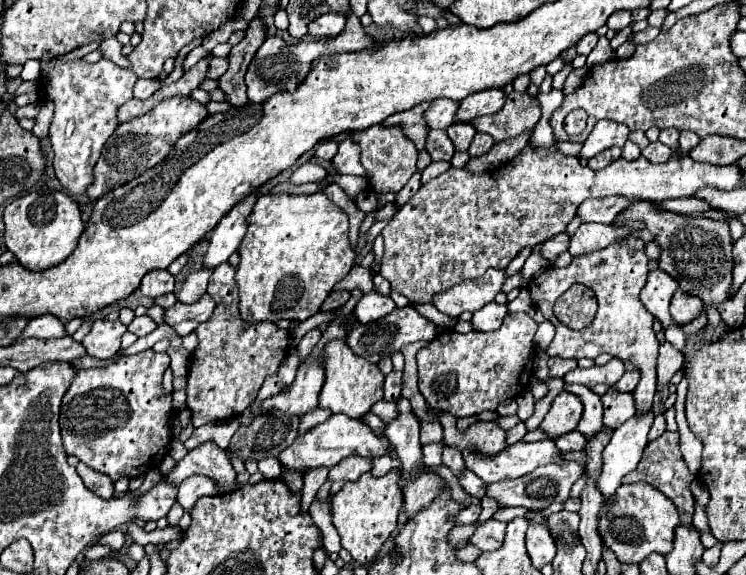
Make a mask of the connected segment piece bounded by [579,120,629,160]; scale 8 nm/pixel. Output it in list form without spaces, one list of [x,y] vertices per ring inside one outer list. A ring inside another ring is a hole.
[[[599,120],[593,128],[593,132],[589,134],[589,138],[585,140],[579,158],[593,158],[595,154],[611,148],[611,146],[623,146],[627,142],[629,130],[625,130],[623,124],[611,122],[611,120]]]

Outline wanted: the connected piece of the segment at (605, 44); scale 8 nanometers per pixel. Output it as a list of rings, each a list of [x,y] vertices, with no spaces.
[[[599,37],[595,48],[587,56],[586,65],[592,68],[595,65],[604,64],[615,58],[615,51],[610,46],[610,41],[605,37]]]

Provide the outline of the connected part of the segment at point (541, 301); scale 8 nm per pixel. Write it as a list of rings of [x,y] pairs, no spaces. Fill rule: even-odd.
[[[629,236],[629,238],[623,238],[621,242],[615,242],[603,250],[575,256],[567,268],[549,266],[539,276],[535,276],[529,284],[533,304],[557,328],[555,338],[553,338],[551,346],[547,348],[549,356],[563,356],[563,358],[579,360],[579,358],[597,358],[599,354],[611,354],[625,362],[637,364],[637,368],[641,372],[641,380],[633,392],[633,398],[635,398],[639,416],[647,414],[653,406],[653,396],[655,396],[655,388],[657,388],[655,366],[657,366],[657,348],[659,348],[659,342],[653,332],[653,316],[645,310],[645,306],[639,300],[639,292],[645,286],[647,272],[649,272],[649,268],[647,268],[649,258],[645,256],[643,246],[645,246],[645,242],[641,238]],[[573,284],[583,284],[583,286],[591,288],[599,302],[595,320],[581,330],[573,330],[573,328],[561,324],[553,314],[553,302],[565,290],[569,290],[569,286],[573,286]]]

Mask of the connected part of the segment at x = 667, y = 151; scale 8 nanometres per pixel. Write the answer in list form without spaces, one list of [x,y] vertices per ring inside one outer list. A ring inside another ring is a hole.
[[[651,142],[643,152],[641,152],[649,162],[667,162],[667,158],[671,158],[671,148],[661,144],[661,142]]]

